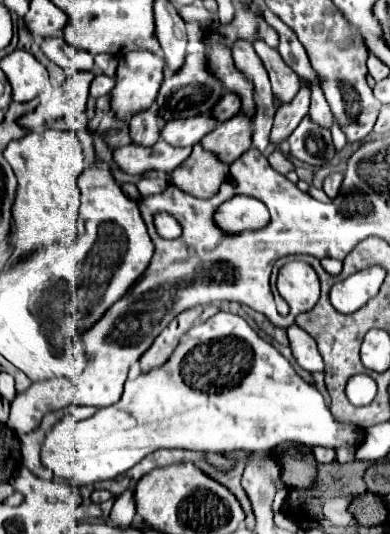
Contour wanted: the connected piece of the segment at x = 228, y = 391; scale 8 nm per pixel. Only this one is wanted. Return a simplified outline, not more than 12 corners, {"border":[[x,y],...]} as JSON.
{"border":[[244,318],[190,328],[42,462],[84,486],[160,448],[354,446]]}

